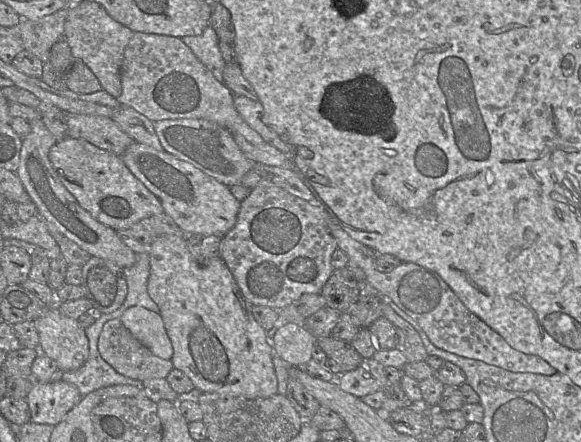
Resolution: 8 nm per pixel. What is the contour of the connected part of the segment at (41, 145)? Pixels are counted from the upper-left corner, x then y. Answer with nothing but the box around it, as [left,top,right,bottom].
[16,117,136,268]

